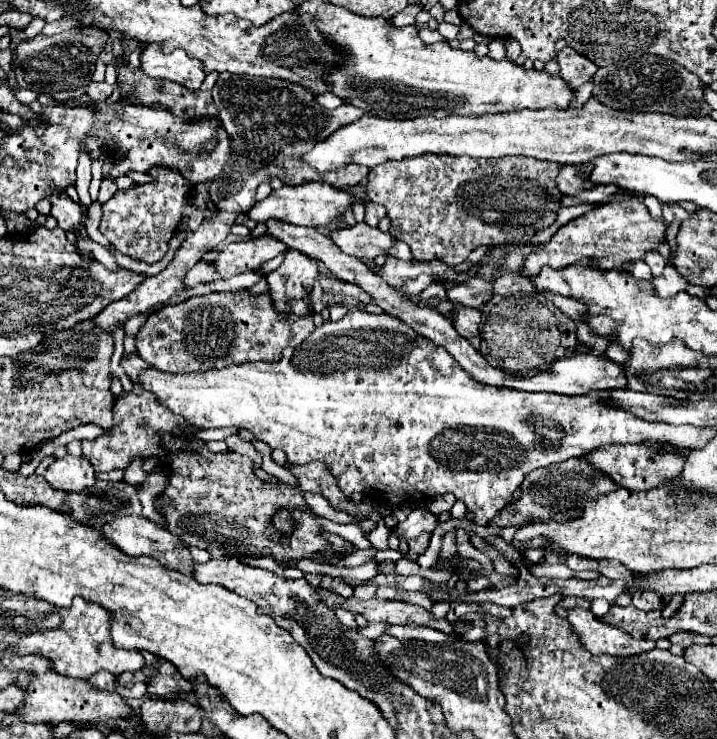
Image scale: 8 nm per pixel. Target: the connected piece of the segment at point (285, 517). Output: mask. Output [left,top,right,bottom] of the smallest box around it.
[274,510,294,534]

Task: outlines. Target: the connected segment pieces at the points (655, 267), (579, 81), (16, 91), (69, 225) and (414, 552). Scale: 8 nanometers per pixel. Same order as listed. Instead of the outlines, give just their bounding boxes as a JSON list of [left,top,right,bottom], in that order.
[[644,252,668,276],[556,46,598,88],[12,88,39,105],[50,186,80,230],[408,534,430,560]]

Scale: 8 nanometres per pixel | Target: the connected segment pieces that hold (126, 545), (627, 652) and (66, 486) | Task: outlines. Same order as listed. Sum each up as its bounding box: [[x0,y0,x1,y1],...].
[[102,516,192,574],[568,608,644,658],[44,454,96,492]]

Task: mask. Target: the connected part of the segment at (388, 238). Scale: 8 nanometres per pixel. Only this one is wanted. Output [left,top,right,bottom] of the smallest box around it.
[330,224,398,260]

